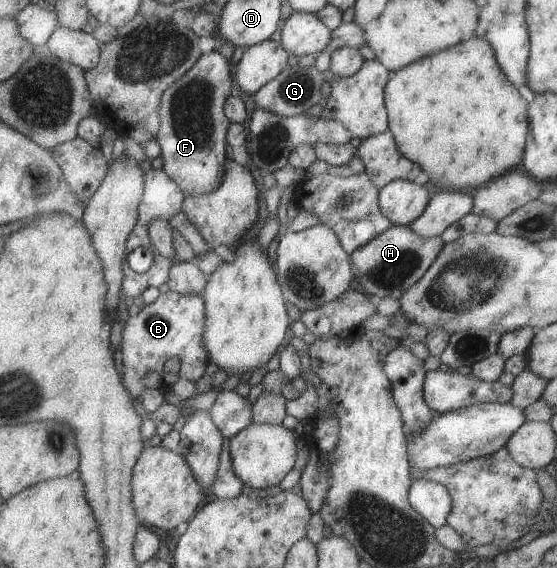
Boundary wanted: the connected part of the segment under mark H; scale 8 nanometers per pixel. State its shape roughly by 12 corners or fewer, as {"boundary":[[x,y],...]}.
{"boundary":[[391,224],[348,254],[363,293],[398,300],[443,244]]}

